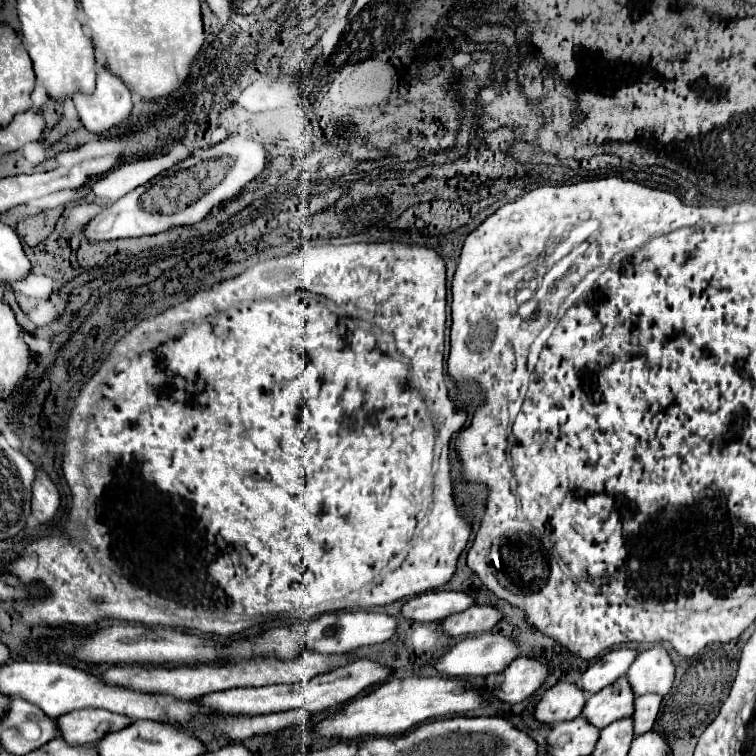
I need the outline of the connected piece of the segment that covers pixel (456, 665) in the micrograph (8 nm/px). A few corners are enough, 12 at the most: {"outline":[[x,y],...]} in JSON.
{"outline":[[498,632],[460,640],[432,658],[450,678],[502,672],[518,646]]}

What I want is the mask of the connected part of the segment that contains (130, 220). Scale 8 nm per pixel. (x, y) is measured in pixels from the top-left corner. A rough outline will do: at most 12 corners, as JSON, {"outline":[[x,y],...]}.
{"outline":[[234,136],[128,192],[84,228],[94,244],[198,224],[264,170]]}

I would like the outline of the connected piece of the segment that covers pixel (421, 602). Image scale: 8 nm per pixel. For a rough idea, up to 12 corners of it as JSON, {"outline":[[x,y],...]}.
{"outline":[[432,592],[402,604],[400,616],[428,624],[470,608],[464,592]]}

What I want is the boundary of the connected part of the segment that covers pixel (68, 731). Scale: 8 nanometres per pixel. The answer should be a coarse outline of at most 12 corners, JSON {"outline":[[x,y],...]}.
{"outline":[[100,708],[56,718],[60,738],[90,746],[132,720]]}

